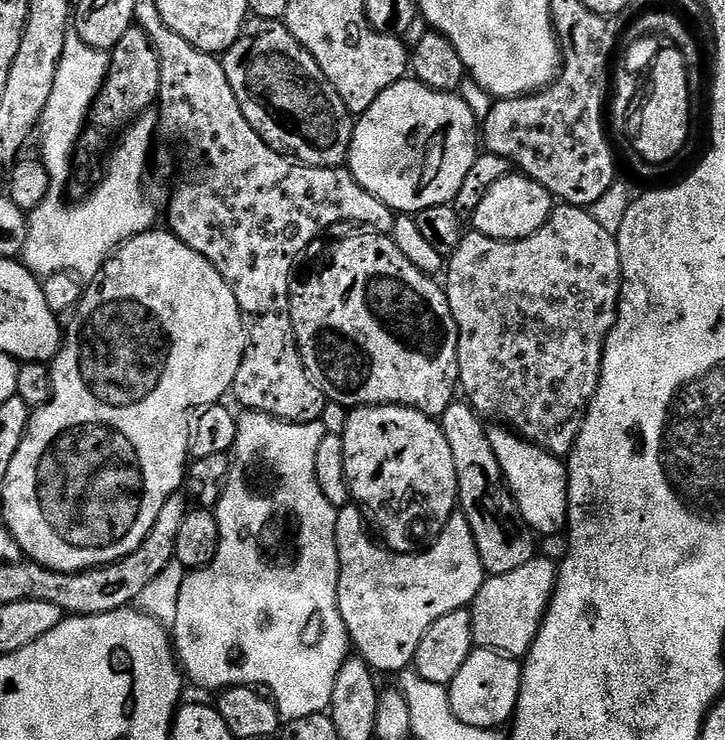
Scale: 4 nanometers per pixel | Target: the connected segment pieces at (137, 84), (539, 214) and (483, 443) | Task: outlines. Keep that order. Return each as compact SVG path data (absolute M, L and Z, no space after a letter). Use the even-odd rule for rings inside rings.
M139 26L128 28L126 34L122 34L122 38L118 38L118 42L110 49L108 73L90 111L91 126L85 127L84 134L74 149L76 169L74 179L70 184L71 195L72 192L76 195L73 197L87 196L97 179L96 155L99 154L100 147L104 144L104 136L100 132L117 131L116 133L119 133L127 128L136 117L145 115L151 109L148 107L151 104L153 107L159 101L161 82L162 66L156 48L152 45L152 37L146 35ZM92 125L97 129L92 128Z
M509 174L498 178L498 182L486 190L482 202L478 202L478 210L470 214L470 224L486 238L525 240L546 226L553 211L554 197L541 184L523 174Z
M453 402L438 417L438 423L442 434L446 434L450 454L454 454L454 470L458 474L460 491L458 508L464 513L466 522L470 522L470 530L478 546L478 558L482 558L485 573L501 576L510 574L510 570L518 570L518 566L526 566L526 562L537 555L538 540L531 526L522 518L512 491L504 481L498 458L494 458L494 450L490 447L485 421L471 404Z

